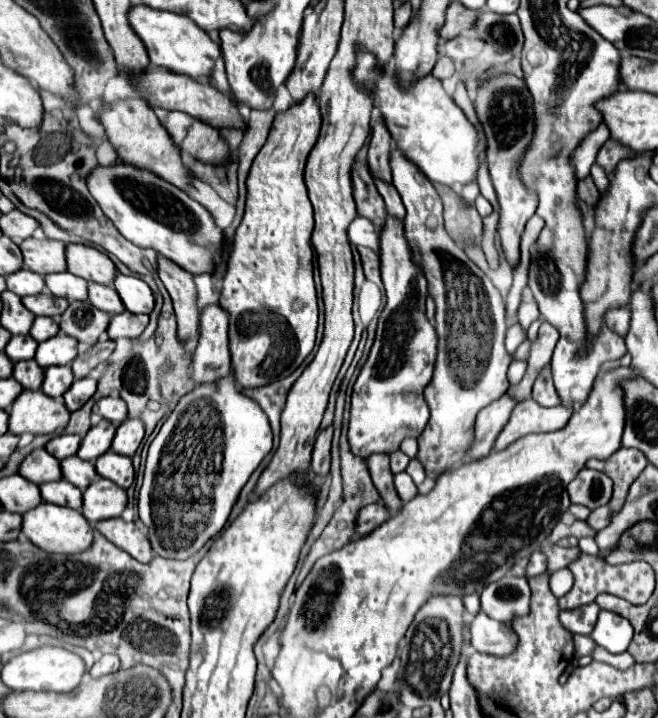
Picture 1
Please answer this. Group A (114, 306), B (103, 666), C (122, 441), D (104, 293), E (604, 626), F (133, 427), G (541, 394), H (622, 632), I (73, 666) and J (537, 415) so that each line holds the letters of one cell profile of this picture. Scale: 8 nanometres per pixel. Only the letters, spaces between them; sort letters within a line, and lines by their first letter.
A D
B
C F
E H
G
I
J

